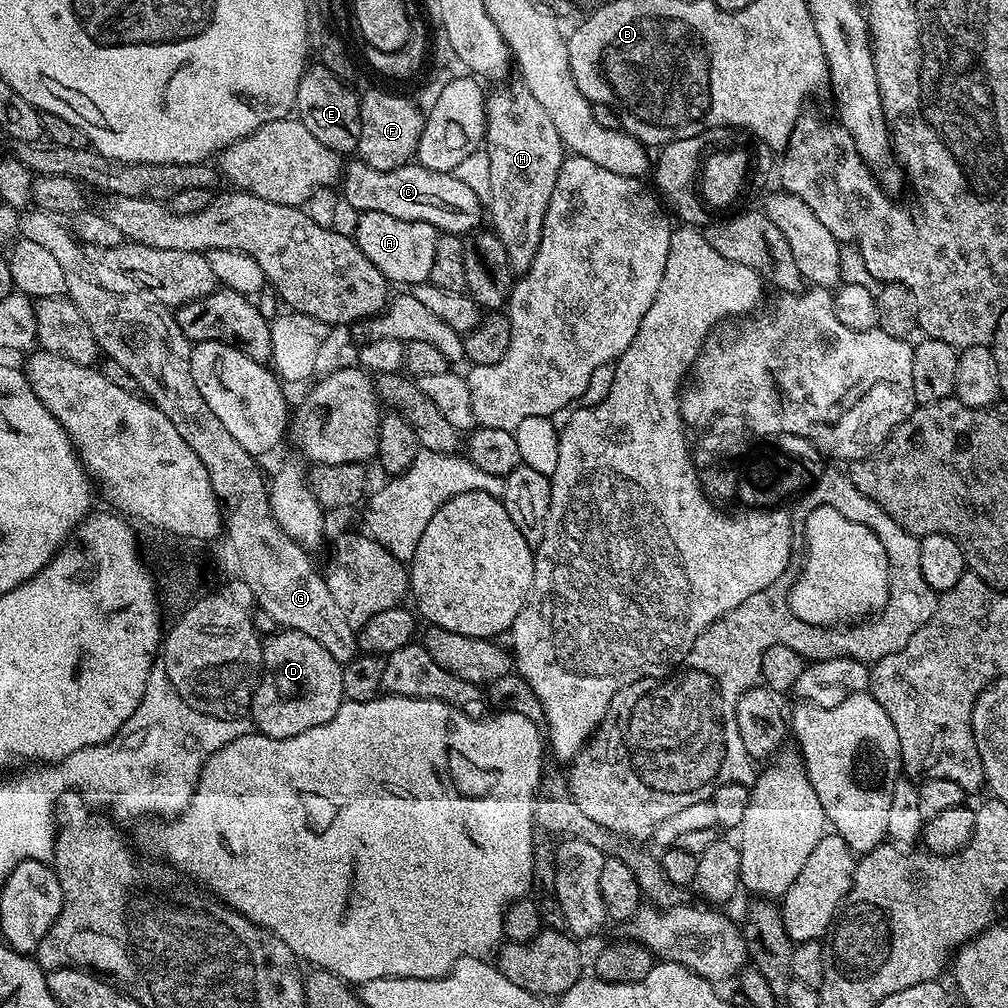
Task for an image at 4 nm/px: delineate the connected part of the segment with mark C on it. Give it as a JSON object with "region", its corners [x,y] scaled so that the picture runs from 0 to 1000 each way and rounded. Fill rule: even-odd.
{"region":[[[350,158],[349,164],[342,166],[339,171],[339,198],[342,203],[353,206],[354,211],[374,210],[375,212],[387,212],[387,216],[399,216],[407,220],[427,220],[434,231],[447,232],[459,235],[467,232],[477,225],[476,217],[481,217],[482,206],[478,201],[478,194],[471,190],[460,179],[455,179],[455,174],[447,171],[432,171],[423,169],[415,161],[406,161],[391,169],[371,169],[360,159]]]}

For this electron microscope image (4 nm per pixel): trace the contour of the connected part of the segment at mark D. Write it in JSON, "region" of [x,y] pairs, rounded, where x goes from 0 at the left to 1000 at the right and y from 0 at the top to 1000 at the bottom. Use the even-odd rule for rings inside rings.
{"region":[[[275,625],[261,636],[262,665],[254,687],[250,690],[248,713],[253,725],[268,732],[288,732],[292,728],[300,728],[300,724],[308,724],[308,720],[319,720],[319,716],[327,716],[331,708],[335,708],[338,698],[342,697],[339,685],[340,662],[312,633],[304,633],[299,627]]]}

